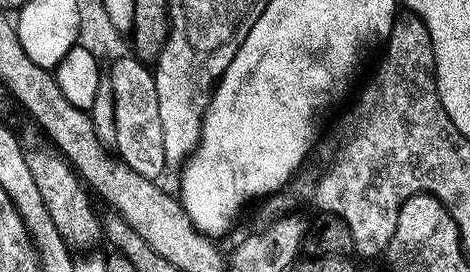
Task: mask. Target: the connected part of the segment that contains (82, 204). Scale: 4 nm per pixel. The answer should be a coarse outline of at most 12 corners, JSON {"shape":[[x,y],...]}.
{"shape":[[29,148],[27,166],[65,243],[102,241],[93,198],[59,149]]}

